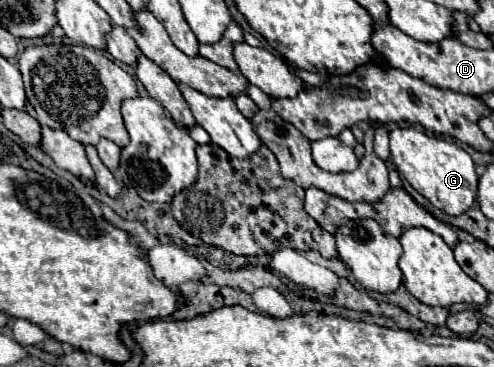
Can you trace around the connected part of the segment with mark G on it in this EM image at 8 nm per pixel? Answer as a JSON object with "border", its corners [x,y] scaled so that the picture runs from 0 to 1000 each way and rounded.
{"border":[[[800,346],[791,362],[791,433],[808,471],[832,499],[840,520],[864,537],[885,569],[909,586],[933,586],[966,542],[966,466],[953,422],[925,390],[868,373],[836,346]]]}

